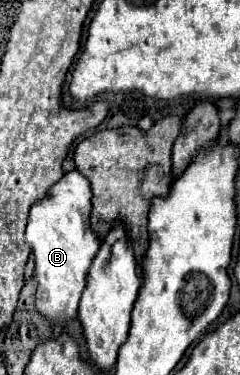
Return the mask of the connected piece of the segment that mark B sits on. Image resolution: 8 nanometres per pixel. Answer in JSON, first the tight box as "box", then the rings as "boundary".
{"box":[26,172,100,326],"boundary":[[[66,172],[48,194],[34,202],[26,226],[26,242],[32,246],[36,258],[36,306],[40,314],[54,324],[66,326],[78,312],[78,302],[86,286],[86,274],[98,252],[100,238],[90,226],[92,190],[88,180],[78,172]]]}

